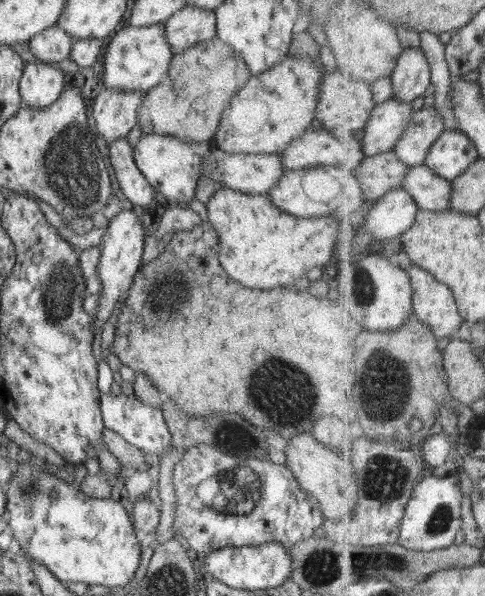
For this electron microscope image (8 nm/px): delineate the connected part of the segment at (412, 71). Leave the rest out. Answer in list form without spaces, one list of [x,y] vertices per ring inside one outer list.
[[[423,47],[409,48],[401,56],[397,70],[394,72],[396,99],[403,102],[413,102],[434,85],[434,67],[430,57],[426,56]]]

